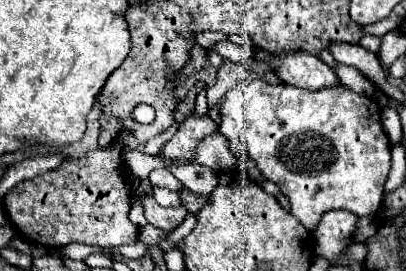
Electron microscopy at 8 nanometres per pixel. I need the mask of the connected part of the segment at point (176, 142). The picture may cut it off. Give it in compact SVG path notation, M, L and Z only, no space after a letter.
M197 111L189 113L185 121L177 125L177 131L165 145L159 149L161 157L167 159L195 159L197 157L197 147L203 143L205 137L217 133L217 123L209 115L199 115Z

